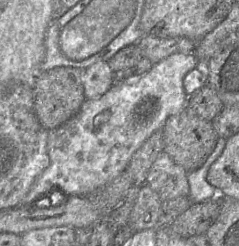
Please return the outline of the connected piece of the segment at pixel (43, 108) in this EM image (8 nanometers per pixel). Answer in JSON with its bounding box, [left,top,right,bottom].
[34,67,86,130]

